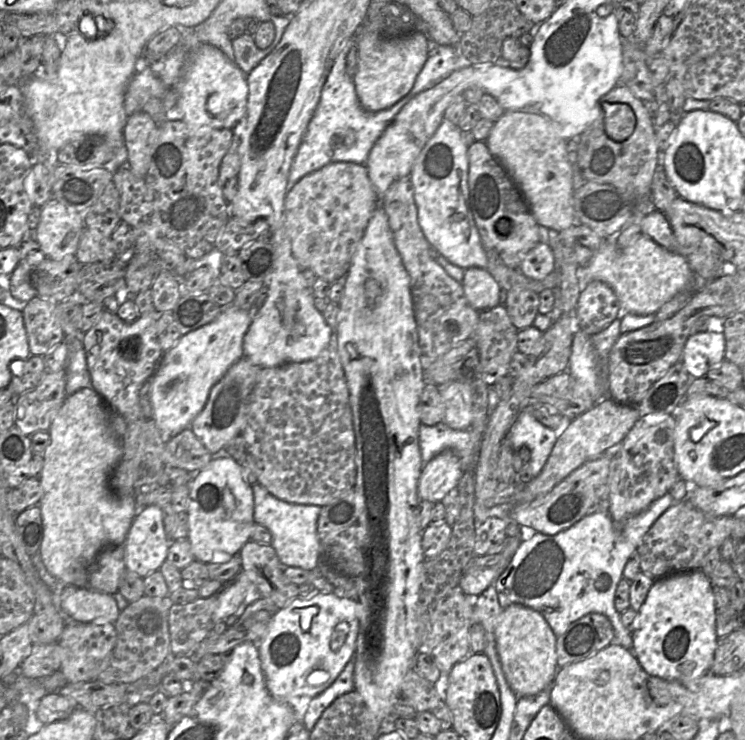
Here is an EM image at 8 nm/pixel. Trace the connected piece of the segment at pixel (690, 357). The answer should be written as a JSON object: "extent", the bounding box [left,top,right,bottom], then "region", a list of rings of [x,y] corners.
{"extent":[681,330,725,378],"region":[[[710,330],[690,335],[683,348],[681,363],[691,378],[706,377],[707,372],[725,359],[723,333]]]}

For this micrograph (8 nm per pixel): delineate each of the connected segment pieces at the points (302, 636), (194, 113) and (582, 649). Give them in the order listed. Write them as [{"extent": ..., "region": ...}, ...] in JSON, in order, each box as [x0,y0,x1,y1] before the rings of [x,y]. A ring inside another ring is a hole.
[{"extent":[259,591,358,700],"region":[[[319,591],[310,598],[297,596],[291,600],[274,615],[259,647],[261,666],[270,694],[278,700],[287,700],[288,698],[300,698],[300,696],[313,698],[326,690],[337,679],[349,660],[354,659],[358,632],[357,601],[354,599]],[[341,622],[346,622],[349,630],[344,644],[334,651],[331,648],[331,638],[335,627]]]},{"extent":[166,45,249,131],"region":[[[200,45],[188,54],[176,106],[166,111],[166,119],[181,120],[191,126],[237,131],[246,114],[249,93],[246,75],[219,48]]]},{"extent":[556,613,614,668],"region":[[[589,613],[569,624],[566,631],[557,637],[556,654],[558,668],[581,661],[612,643],[614,631],[609,619],[600,613]]]}]

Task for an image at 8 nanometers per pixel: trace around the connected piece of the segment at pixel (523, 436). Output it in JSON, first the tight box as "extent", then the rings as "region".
{"extent":[505,410,559,479],"region":[[[522,410],[508,430],[505,442],[508,442],[514,451],[519,451],[522,447],[530,450],[529,464],[533,479],[544,467],[558,434],[559,431],[544,426],[528,411]]]}

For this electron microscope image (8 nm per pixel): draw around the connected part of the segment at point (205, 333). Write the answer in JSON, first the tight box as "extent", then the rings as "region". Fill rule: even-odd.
{"extent":[150,304,252,443],"region":[[[231,304],[223,308],[213,322],[181,336],[175,346],[163,354],[153,374],[150,402],[154,422],[164,443],[189,428],[193,419],[204,408],[212,387],[226,374],[234,363],[244,357],[243,339],[251,324],[252,312]]]}

